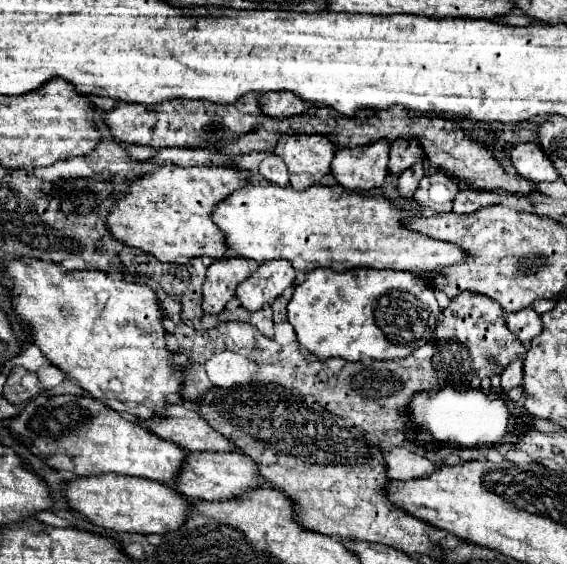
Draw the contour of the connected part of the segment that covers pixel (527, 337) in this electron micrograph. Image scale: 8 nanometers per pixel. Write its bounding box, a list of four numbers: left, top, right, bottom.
[506,307,542,341]

